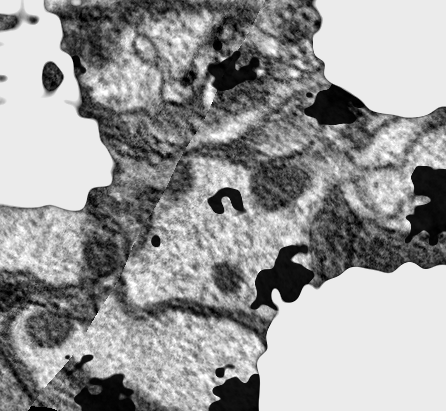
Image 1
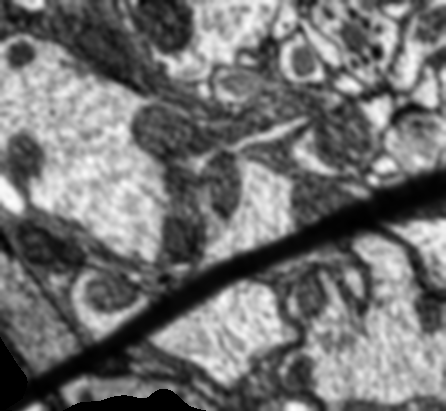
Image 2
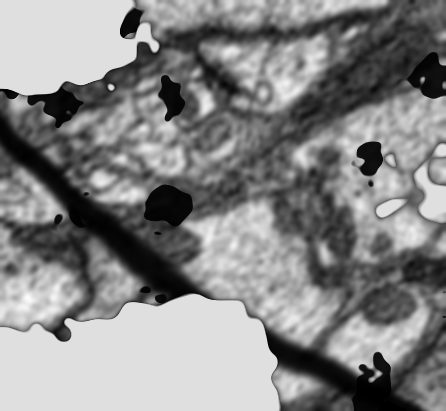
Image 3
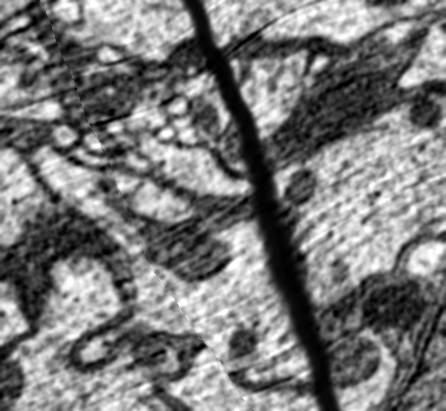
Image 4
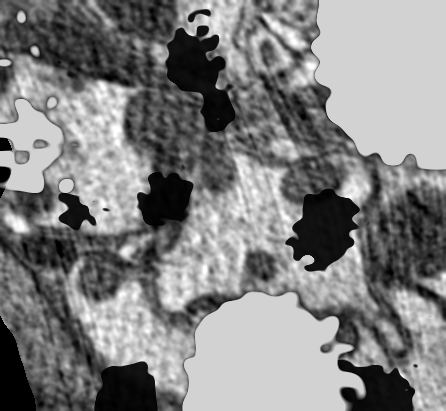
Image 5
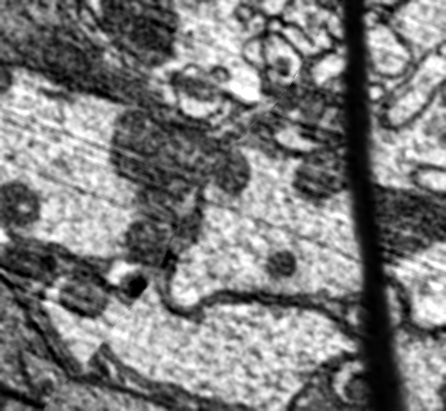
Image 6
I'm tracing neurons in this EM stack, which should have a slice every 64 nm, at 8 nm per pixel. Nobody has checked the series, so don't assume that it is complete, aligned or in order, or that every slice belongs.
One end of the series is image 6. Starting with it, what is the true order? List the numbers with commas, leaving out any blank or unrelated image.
6, 5, 2, 1, 4, 3

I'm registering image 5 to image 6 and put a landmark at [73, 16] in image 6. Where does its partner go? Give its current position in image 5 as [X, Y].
[74, 2]

